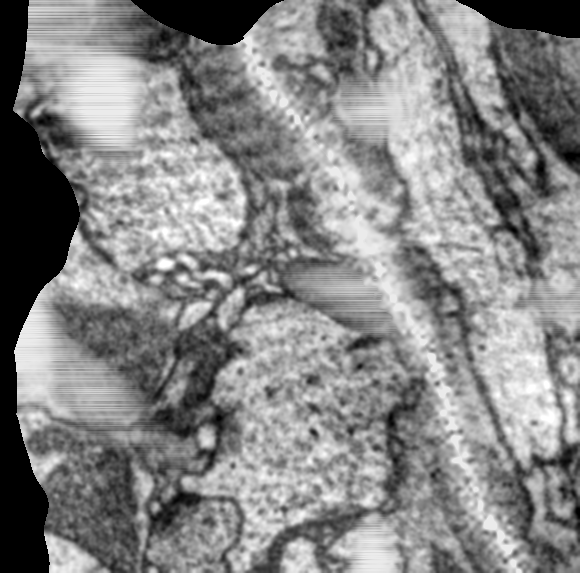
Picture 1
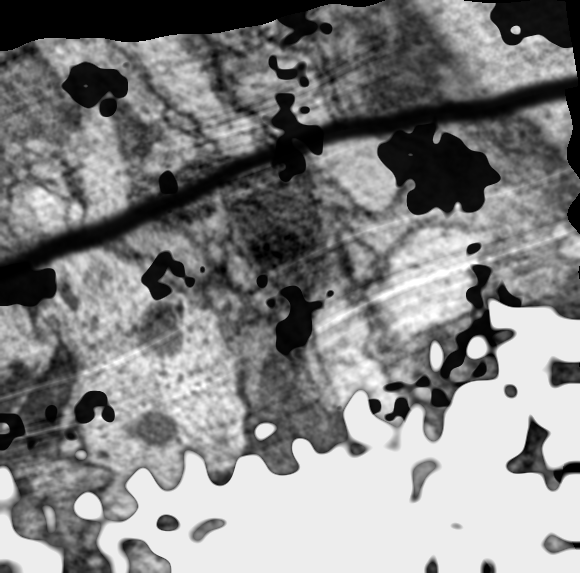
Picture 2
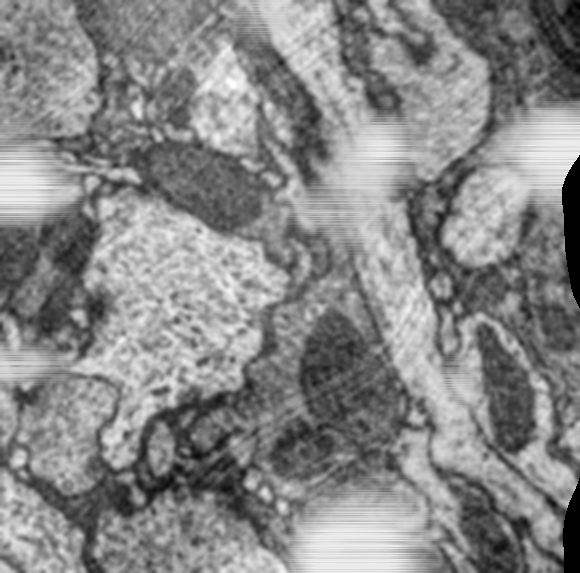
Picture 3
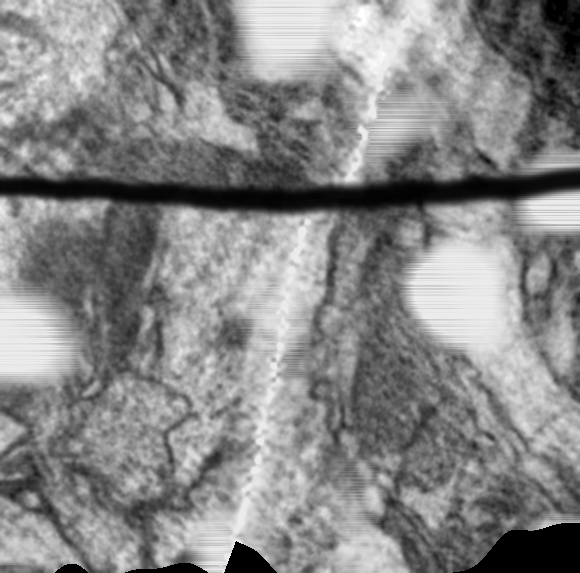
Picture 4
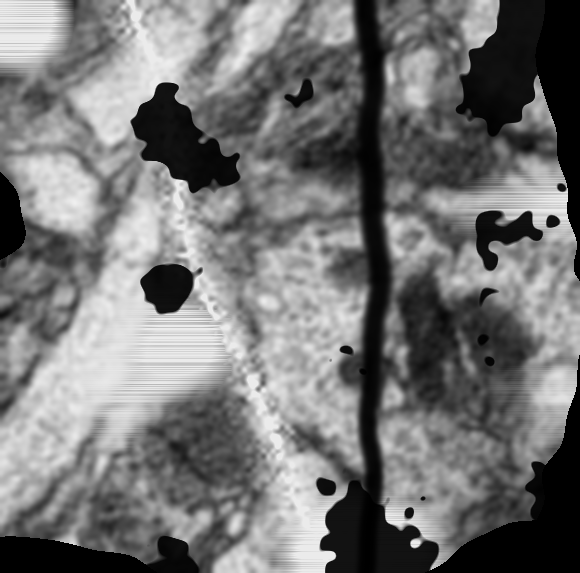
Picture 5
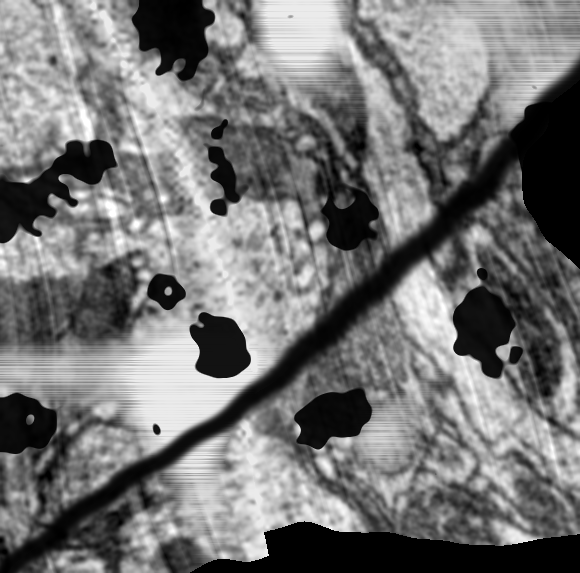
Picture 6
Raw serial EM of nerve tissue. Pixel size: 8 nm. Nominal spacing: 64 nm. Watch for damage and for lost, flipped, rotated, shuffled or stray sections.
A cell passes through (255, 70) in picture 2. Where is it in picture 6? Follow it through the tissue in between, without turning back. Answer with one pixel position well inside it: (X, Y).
(443, 50)

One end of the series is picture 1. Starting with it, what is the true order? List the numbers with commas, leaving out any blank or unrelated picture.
1, 3, 6, 4, 5, 2

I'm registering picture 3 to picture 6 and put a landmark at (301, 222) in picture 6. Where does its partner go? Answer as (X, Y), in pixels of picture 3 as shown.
(255, 249)

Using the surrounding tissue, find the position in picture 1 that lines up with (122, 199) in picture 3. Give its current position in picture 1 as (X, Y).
(250, 306)

